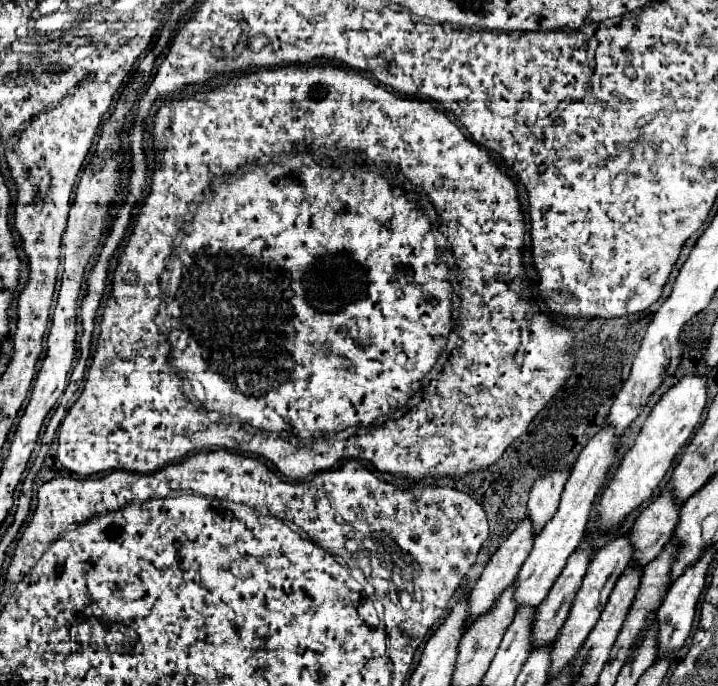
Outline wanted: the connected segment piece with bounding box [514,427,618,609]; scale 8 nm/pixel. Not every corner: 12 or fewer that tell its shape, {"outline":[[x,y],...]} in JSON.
{"outline":[[608,427],[582,449],[554,519],[514,583],[538,607],[584,537],[616,445]]}

